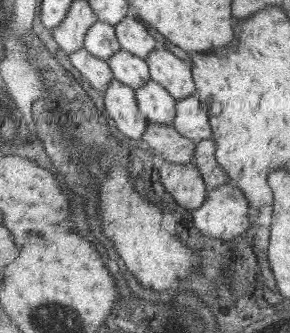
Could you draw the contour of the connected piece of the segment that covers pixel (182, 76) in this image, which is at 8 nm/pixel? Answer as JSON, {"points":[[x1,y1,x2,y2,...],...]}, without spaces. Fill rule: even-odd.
{"points":[[160,45,152,49,144,60,149,70,149,79,159,84,172,98,182,100,194,94,191,65]]}

